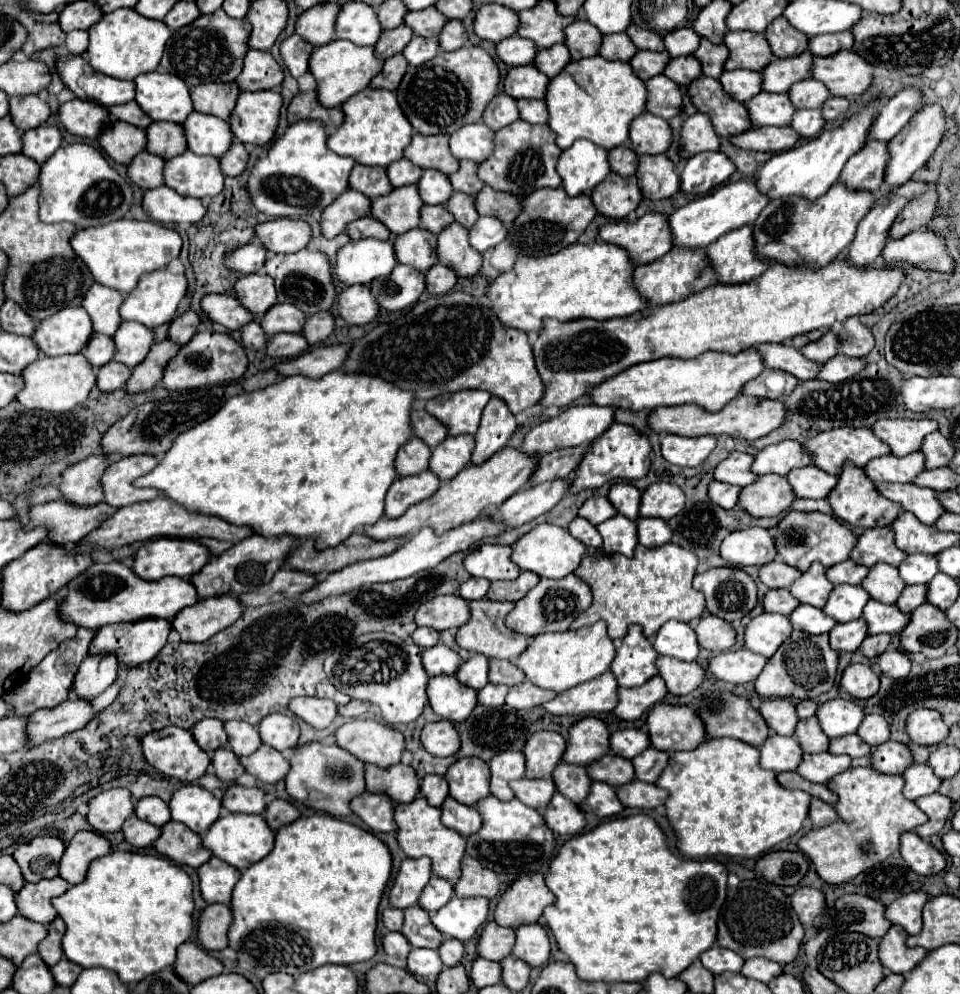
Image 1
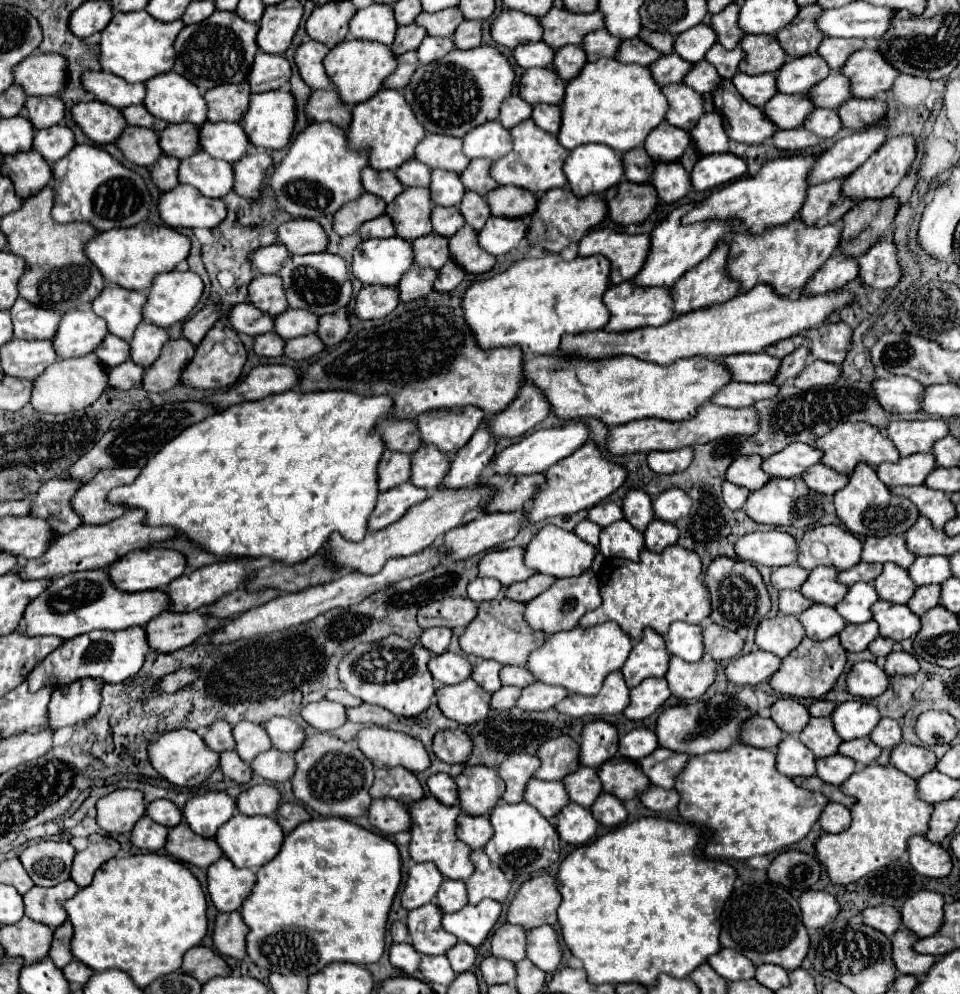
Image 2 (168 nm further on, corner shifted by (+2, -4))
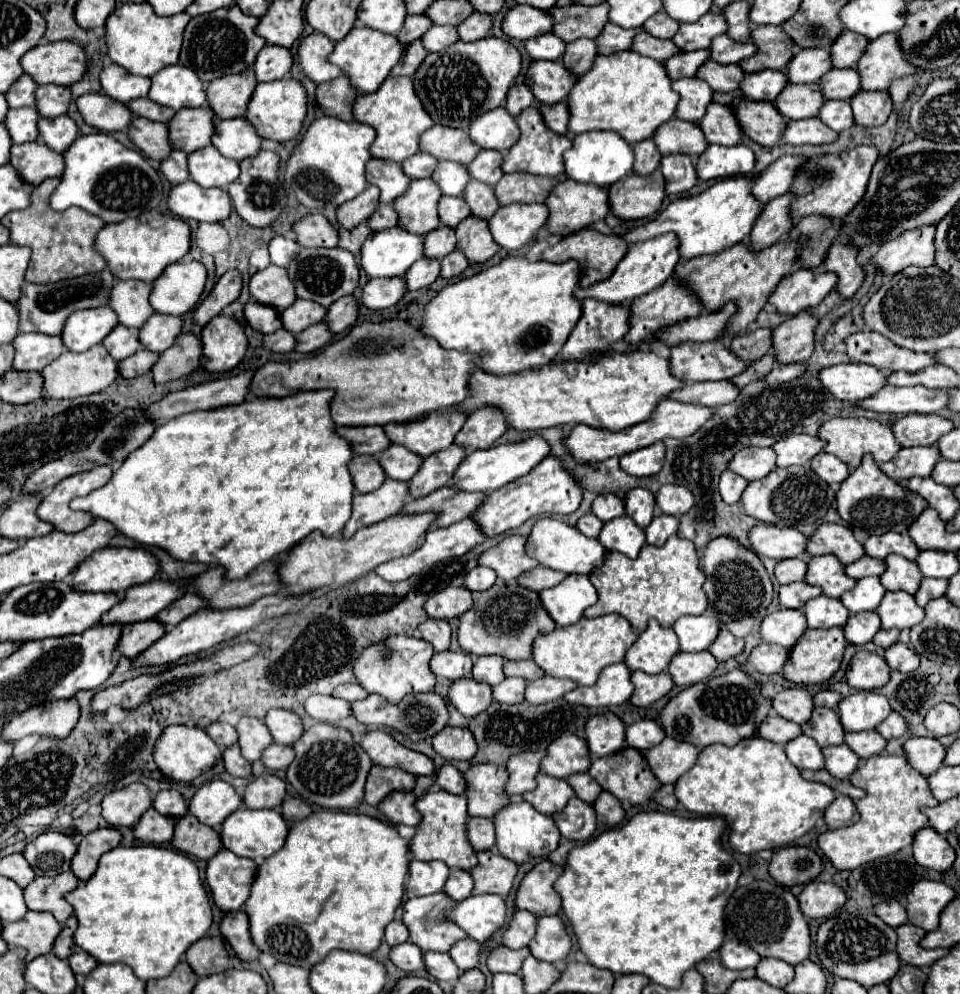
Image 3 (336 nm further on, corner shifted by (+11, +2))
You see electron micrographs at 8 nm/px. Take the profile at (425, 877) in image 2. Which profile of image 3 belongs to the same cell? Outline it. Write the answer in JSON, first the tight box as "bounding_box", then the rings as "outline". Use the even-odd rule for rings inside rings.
{"bounding_box":[407,860,449,896],"outline":[[[411,860],[409,866],[409,884],[407,890],[413,896],[429,896],[437,894],[443,890],[447,882],[449,868],[447,864],[435,860],[435,862],[421,862],[421,860]]]}

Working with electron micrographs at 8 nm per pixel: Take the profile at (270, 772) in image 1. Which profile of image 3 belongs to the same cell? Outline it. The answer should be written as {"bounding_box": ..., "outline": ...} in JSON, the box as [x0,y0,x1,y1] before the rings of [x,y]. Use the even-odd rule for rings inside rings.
{"bounding_box":[263,744,295,770],"outline":[[[271,744],[265,752],[263,752],[263,764],[271,770],[285,770],[291,760],[295,758],[295,750],[293,746],[281,746],[281,744]]]}

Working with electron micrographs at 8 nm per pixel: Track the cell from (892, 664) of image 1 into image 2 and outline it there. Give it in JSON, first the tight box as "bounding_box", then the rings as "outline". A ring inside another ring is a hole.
{"bounding_box":[884,652,918,676],"outline":[[[892,652],[886,656],[884,660],[884,672],[888,676],[906,676],[906,674],[914,674],[918,672],[918,660],[906,652]]]}

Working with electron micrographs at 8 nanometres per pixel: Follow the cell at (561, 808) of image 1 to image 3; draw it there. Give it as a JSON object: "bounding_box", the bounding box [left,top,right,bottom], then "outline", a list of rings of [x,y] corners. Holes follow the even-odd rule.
{"bounding_box":[553,798,597,842],"outline":[[[571,798],[565,810],[553,814],[553,820],[561,830],[561,836],[577,842],[587,842],[597,828],[593,806],[579,798]]]}

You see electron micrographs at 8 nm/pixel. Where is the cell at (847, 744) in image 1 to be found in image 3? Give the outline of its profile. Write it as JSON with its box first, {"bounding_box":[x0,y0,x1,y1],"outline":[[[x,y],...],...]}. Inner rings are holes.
{"bounding_box":[845,730,887,760],"outline":[[[873,730],[873,732],[847,732],[845,742],[855,752],[859,752],[859,756],[863,760],[867,760],[869,756],[885,752],[885,746],[887,746],[887,740],[877,730]]]}

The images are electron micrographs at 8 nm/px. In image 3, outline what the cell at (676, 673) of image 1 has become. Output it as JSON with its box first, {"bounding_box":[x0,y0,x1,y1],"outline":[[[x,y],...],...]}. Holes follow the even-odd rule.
{"bounding_box":[667,650,717,686],"outline":[[[703,650],[697,654],[679,652],[671,660],[667,672],[673,676],[673,682],[677,686],[691,686],[701,680],[707,680],[715,668],[717,668],[717,660],[707,650]]]}

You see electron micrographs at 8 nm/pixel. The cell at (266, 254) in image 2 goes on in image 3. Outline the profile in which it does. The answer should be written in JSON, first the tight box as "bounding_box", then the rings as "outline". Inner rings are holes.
{"bounding_box":[269,236,299,266],"outline":[[[277,236],[271,240],[269,244],[269,252],[271,252],[271,262],[277,266],[287,266],[291,262],[291,258],[299,252],[299,244],[285,238],[285,236]]]}

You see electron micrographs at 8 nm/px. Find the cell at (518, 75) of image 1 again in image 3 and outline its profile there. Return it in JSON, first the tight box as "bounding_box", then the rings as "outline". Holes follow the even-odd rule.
{"bounding_box":[525,60,577,104],"outline":[[[545,60],[529,66],[525,82],[541,104],[555,104],[567,100],[567,92],[571,92],[575,80],[577,76],[569,72],[561,60]]]}

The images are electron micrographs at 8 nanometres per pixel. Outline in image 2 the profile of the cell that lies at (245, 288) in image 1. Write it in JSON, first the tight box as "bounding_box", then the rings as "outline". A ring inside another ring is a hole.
{"bounding_box":[248,274,288,316],"outline":[[[276,274],[256,276],[254,282],[250,282],[250,286],[248,286],[248,298],[258,310],[262,310],[270,316],[278,316],[288,308],[282,280]]]}

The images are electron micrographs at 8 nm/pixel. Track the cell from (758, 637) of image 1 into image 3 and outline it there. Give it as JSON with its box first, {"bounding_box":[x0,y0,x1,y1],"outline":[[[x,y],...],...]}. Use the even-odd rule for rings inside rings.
{"bounding_box":[761,610,807,648],"outline":[[[777,610],[765,616],[761,624],[763,640],[785,648],[793,648],[805,630],[807,618],[803,616],[803,610]]]}

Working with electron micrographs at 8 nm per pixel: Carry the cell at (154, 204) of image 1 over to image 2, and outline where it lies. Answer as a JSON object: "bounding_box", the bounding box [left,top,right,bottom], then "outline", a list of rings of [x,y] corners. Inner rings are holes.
{"bounding_box":[158,186,226,228],"outline":[[[176,186],[160,194],[158,214],[170,228],[214,228],[226,216],[226,204],[206,198],[192,186]]]}

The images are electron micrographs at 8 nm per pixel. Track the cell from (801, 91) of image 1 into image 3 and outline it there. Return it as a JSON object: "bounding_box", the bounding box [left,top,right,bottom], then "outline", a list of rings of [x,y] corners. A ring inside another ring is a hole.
{"bounding_box":[819,68,861,100],"outline":[[[833,68],[819,80],[819,86],[829,100],[849,100],[861,90],[861,76],[855,68]]]}

